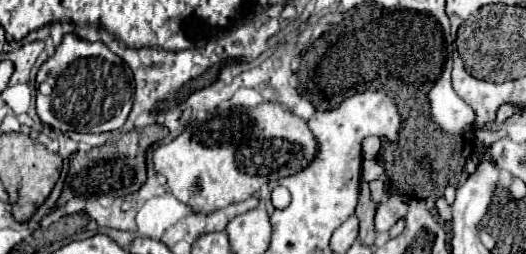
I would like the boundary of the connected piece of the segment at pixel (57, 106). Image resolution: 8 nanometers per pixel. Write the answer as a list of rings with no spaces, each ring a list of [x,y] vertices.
[[[65,35],[55,55],[49,57],[37,71],[37,83],[43,83],[43,81],[47,81],[53,87],[53,91],[47,97],[37,95],[37,115],[41,117],[45,125],[53,129],[79,131],[79,133],[107,133],[107,131],[115,131],[123,127],[123,123],[129,117],[133,91],[135,91],[133,73],[129,65],[101,41],[91,43],[91,41],[79,39],[77,35]]]

